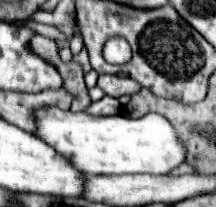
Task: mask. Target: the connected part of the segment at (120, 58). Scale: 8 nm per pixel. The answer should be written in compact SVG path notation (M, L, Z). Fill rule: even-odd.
M112 38L106 42L104 46L104 58L110 64L126 64L132 58L132 50L128 46L128 42L124 42L124 38Z

